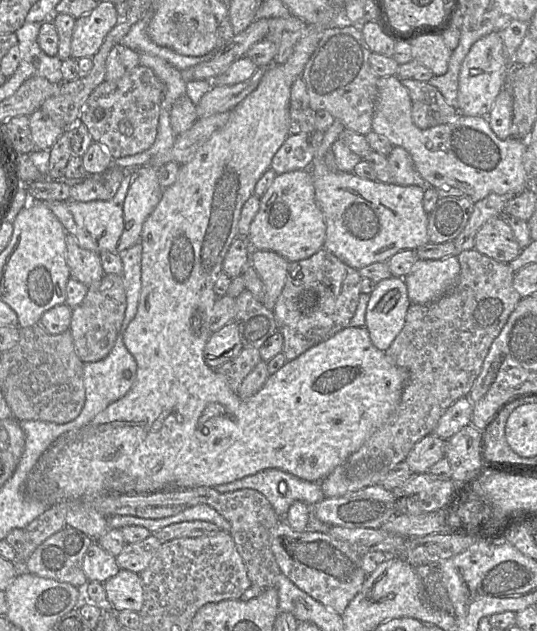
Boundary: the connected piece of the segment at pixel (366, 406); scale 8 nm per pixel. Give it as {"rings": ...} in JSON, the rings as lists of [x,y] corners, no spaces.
{"rings":[[[308,25],[306,35],[303,35],[296,43],[288,60],[284,64],[272,64],[265,70],[256,89],[229,111],[228,122],[221,129],[214,132],[188,161],[181,164],[175,182],[163,189],[159,203],[143,224],[140,236],[142,264],[139,304],[134,318],[122,334],[126,348],[137,363],[135,381],[122,398],[108,405],[87,424],[61,435],[40,456],[25,482],[25,491],[31,498],[51,506],[63,501],[77,500],[85,495],[103,493],[105,491],[105,477],[112,470],[122,470],[128,475],[133,475],[135,477],[134,491],[137,493],[152,493],[163,489],[191,489],[200,486],[214,487],[253,475],[268,468],[280,469],[306,481],[320,482],[337,466],[343,464],[351,454],[356,452],[395,410],[408,379],[408,371],[389,362],[385,352],[373,345],[365,326],[348,326],[329,339],[311,347],[297,358],[287,361],[277,372],[270,374],[263,387],[249,398],[240,398],[237,392],[228,386],[225,379],[215,369],[206,364],[204,359],[204,349],[212,334],[209,328],[211,311],[218,298],[214,292],[214,284],[219,274],[223,272],[224,257],[231,243],[238,236],[241,209],[244,203],[254,194],[257,181],[266,170],[271,168],[273,156],[289,136],[291,86],[297,78],[301,77],[305,65],[315,51],[325,28],[310,27]]]}

